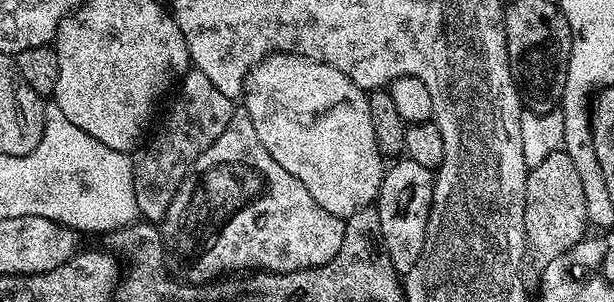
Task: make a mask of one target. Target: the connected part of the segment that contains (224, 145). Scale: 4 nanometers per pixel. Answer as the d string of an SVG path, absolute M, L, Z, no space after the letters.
M235 108L228 127L220 131L218 138L202 154L208 161L244 159L256 163L268 173L270 193L232 221L216 247L204 257L200 279L218 279L239 271L274 273L274 267L269 267L270 263L280 263L280 273L314 269L330 261L340 251L346 234L345 220L332 215L332 211L324 211L324 207L320 207L320 203L308 195L308 187L304 187L300 179L284 171L284 167L280 167L280 163L268 155L268 147L260 143L260 135L256 135L256 127L252 127L252 119L246 114L245 108Z

